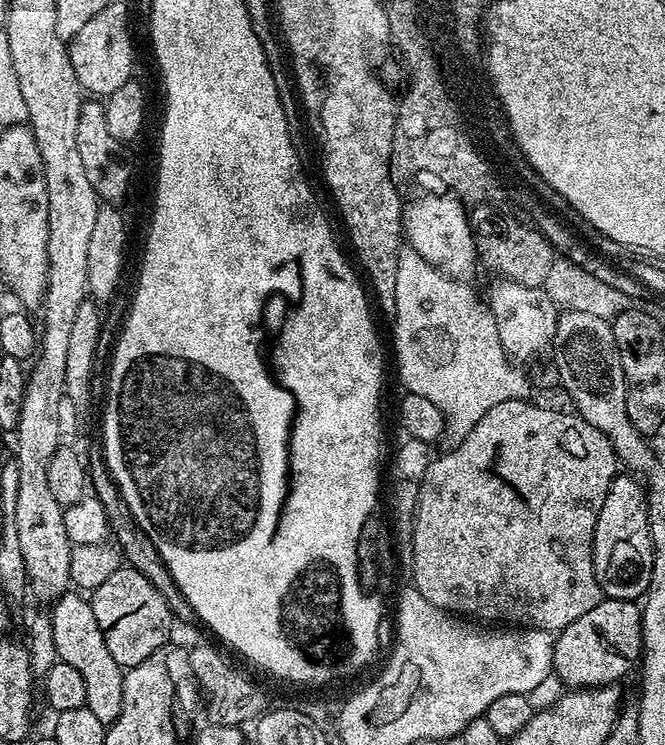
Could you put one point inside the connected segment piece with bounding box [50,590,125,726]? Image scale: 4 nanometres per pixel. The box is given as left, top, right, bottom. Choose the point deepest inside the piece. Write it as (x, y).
(78, 640)

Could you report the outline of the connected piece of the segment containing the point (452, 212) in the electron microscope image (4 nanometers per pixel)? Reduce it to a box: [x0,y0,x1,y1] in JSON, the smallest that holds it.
[402,195,477,277]

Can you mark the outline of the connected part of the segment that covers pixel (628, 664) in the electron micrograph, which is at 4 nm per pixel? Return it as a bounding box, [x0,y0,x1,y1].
[552,598,644,690]

